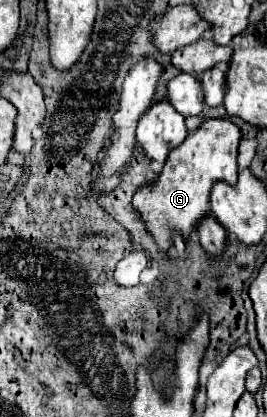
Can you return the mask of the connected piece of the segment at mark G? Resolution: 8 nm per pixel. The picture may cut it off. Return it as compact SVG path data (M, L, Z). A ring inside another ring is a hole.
M212 118L206 120L198 130L190 132L186 140L172 150L168 156L162 172L152 182L144 182L134 198L132 206L144 222L144 228L150 232L158 250L166 254L172 244L174 236L178 234L184 242L192 232L198 232L202 250L210 256L220 260L226 248L226 232L218 222L214 222L210 214L210 190L214 182L228 182L236 184L238 168L236 168L236 154L238 142L242 140L242 130L226 120L226 118Z

